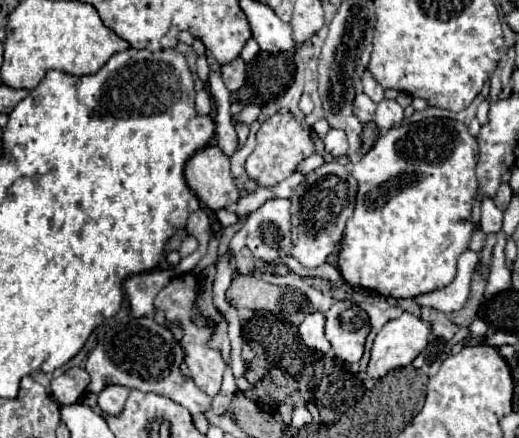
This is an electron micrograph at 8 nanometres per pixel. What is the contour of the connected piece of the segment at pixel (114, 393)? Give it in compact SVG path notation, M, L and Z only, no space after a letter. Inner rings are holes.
M109 385L99 393L99 409L107 415L117 415L121 413L125 401L127 401L129 389L121 387L121 385Z

